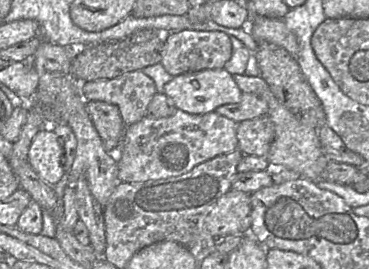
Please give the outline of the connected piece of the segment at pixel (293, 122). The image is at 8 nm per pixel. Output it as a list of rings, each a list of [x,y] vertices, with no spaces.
[[[233,75],[237,86],[244,93],[252,93],[263,98],[268,104],[266,116],[272,121],[275,138],[270,146],[266,159],[273,168],[286,168],[297,172],[301,177],[318,182],[329,161],[321,148],[315,129],[302,124],[297,117],[283,106],[269,86],[260,76]]]

